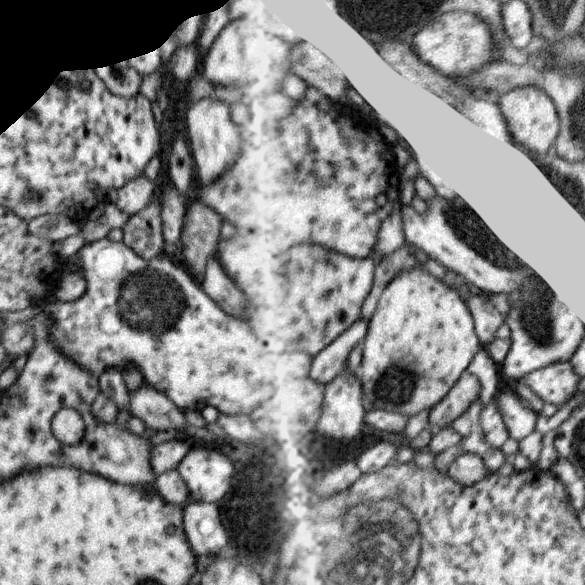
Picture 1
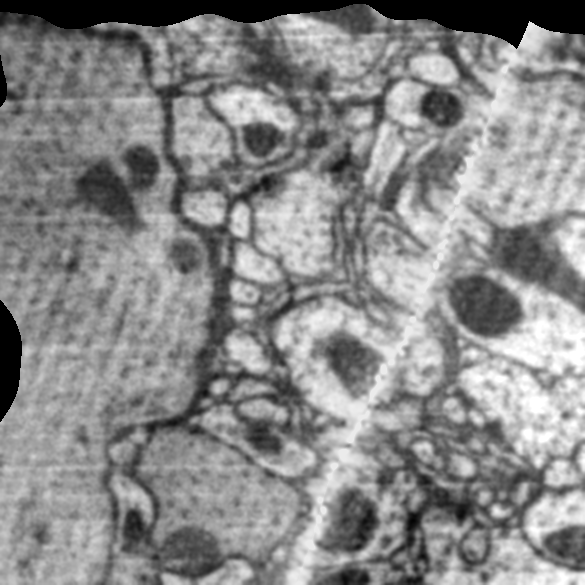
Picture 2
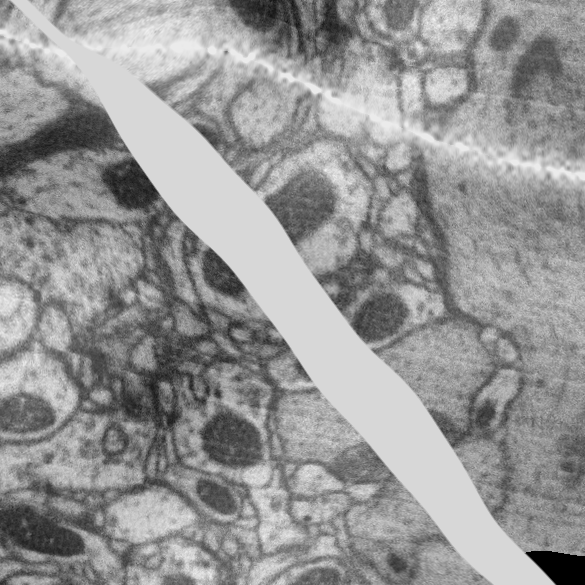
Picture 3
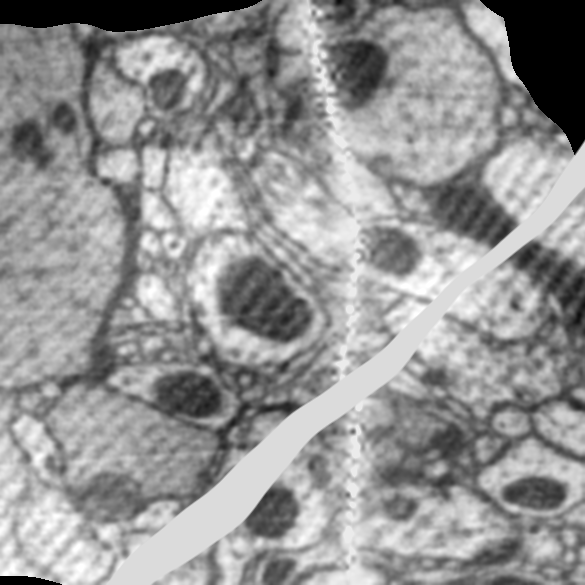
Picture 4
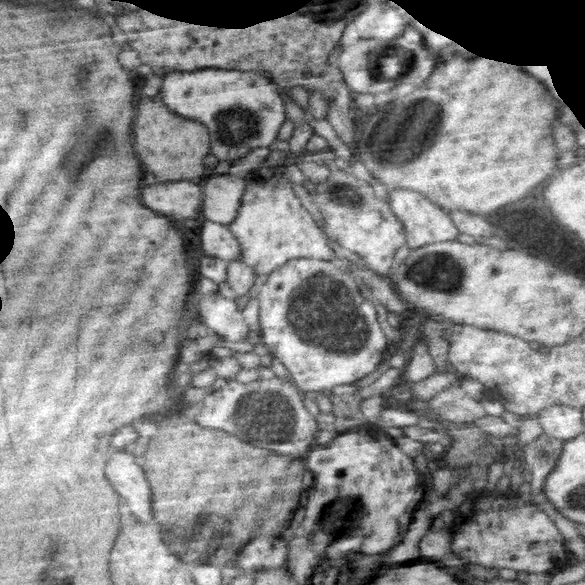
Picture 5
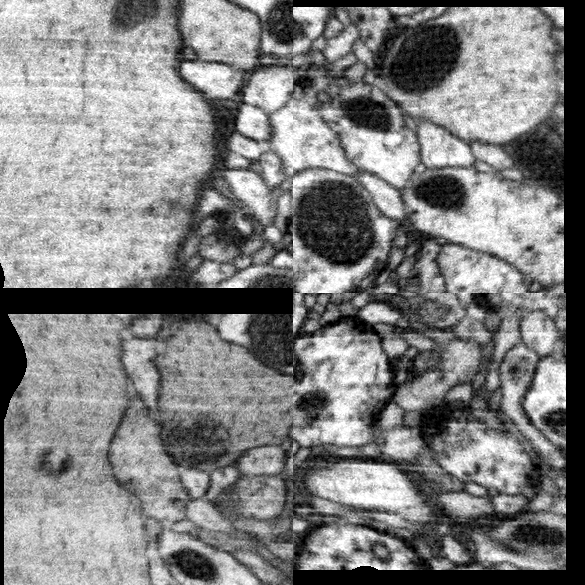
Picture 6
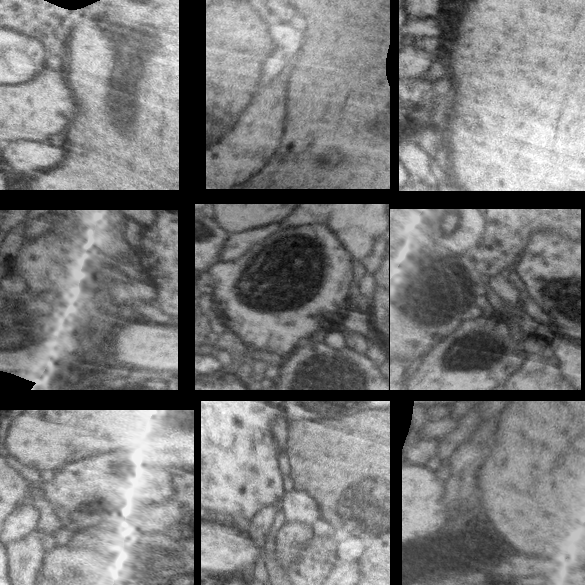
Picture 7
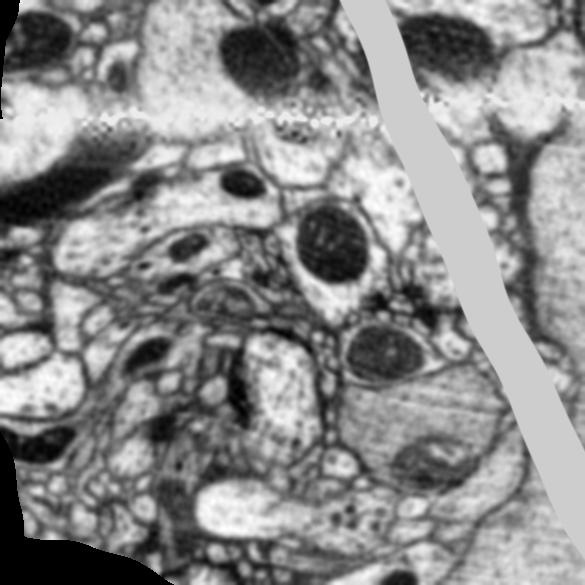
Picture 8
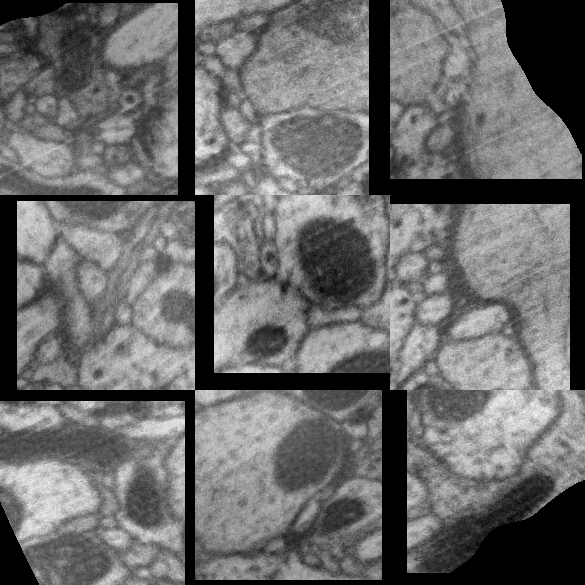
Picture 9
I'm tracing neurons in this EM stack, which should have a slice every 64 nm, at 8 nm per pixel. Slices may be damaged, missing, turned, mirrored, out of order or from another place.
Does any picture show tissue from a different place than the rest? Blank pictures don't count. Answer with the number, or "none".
1

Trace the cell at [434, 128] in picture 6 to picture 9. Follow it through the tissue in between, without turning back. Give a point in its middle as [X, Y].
[206, 394]

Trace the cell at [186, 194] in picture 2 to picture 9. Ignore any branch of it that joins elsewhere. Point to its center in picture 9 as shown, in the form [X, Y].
[482, 320]

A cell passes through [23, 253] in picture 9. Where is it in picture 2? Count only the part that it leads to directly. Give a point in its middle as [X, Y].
[578, 529]

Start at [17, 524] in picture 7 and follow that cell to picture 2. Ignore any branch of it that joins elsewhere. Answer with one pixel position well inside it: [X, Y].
[563, 476]

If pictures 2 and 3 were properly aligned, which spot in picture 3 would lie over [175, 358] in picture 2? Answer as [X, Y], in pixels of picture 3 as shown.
[458, 245]

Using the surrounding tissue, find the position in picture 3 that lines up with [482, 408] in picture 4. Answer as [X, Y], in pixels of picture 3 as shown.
[79, 314]

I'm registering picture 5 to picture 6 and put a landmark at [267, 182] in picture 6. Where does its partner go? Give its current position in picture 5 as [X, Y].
[232, 300]

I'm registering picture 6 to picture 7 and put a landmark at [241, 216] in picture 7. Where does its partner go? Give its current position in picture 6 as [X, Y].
[387, 164]

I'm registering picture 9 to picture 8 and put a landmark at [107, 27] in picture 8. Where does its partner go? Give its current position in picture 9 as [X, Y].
[144, 559]

